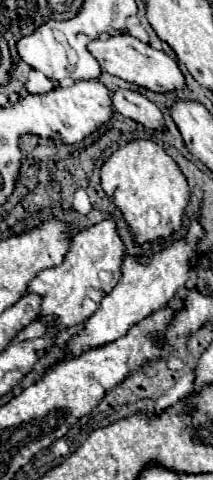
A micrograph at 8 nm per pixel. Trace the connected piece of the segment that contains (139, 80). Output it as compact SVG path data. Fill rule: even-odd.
M116 34L108 38L96 38L88 44L88 52L98 60L100 68L112 76L118 76L130 84L154 90L154 92L168 92L176 88L184 88L184 76L176 64L166 52L152 48L150 44L144 44L136 40L130 34Z

